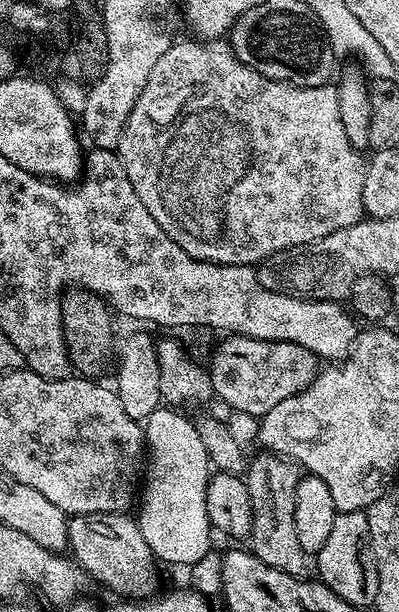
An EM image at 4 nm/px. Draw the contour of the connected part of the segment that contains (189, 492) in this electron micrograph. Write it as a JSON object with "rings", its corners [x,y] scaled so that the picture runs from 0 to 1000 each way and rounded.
{"rings":[[[404,665],[358,690],[366,778],[346,819],[346,850],[356,881],[366,881],[383,910],[476,926],[534,895],[536,866],[516,842],[526,755],[494,690],[451,675],[459,673],[441,665]]]}

